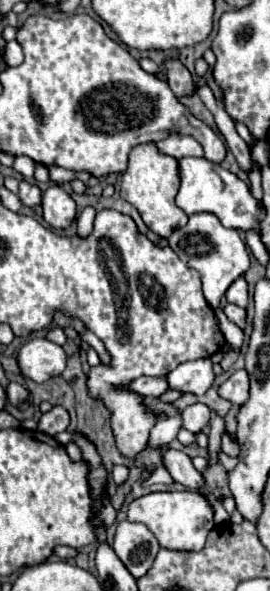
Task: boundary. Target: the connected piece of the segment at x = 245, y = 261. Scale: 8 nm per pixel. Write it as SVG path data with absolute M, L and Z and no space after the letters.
M212 213L190 215L188 223L168 237L168 245L188 267L202 275L202 291L212 309L218 309L226 289L250 269L250 251L238 231L226 229Z

